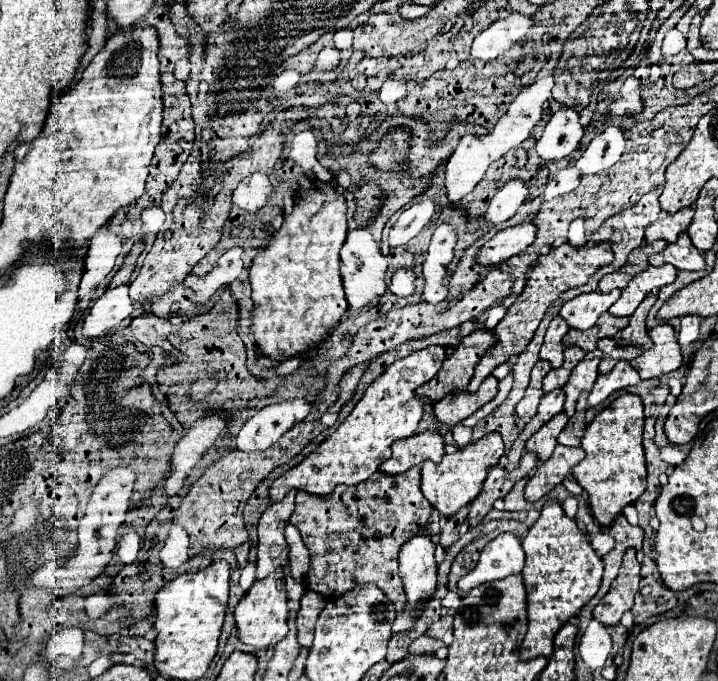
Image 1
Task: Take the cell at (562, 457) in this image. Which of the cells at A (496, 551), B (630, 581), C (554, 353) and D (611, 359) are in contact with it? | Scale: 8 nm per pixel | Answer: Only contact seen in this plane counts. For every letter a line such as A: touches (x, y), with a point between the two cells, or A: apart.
A: apart
B: apart
C: apart
D: apart

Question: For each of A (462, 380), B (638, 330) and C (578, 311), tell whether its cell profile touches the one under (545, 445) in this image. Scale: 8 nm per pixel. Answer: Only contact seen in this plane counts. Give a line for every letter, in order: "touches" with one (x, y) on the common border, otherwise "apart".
A: apart
B: apart
C: apart

